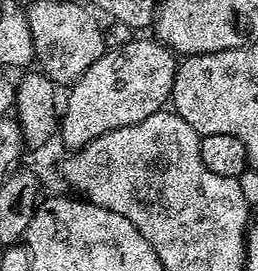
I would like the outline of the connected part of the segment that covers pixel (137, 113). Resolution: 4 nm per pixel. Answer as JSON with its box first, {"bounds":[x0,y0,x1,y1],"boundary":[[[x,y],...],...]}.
{"bounds":[58,36,178,148],"boundary":[[[144,36],[133,37],[131,42],[124,44],[122,47],[114,47],[112,49],[105,49],[102,56],[98,56],[98,60],[94,60],[94,64],[90,64],[90,68],[86,68],[84,73],[78,81],[72,83],[68,94],[68,111],[63,111],[62,117],[58,122],[58,138],[68,145],[68,148],[79,148],[90,144],[92,140],[98,136],[102,136],[106,132],[111,130],[117,130],[118,128],[126,128],[130,124],[138,124],[138,120],[146,120],[146,116],[154,116],[154,112],[165,109],[169,105],[172,96],[172,85],[174,84],[174,76],[176,75],[176,67],[178,65],[178,58],[173,51],[169,50],[163,42],[157,40],[155,37],[149,36],[149,38],[140,38]]]}

